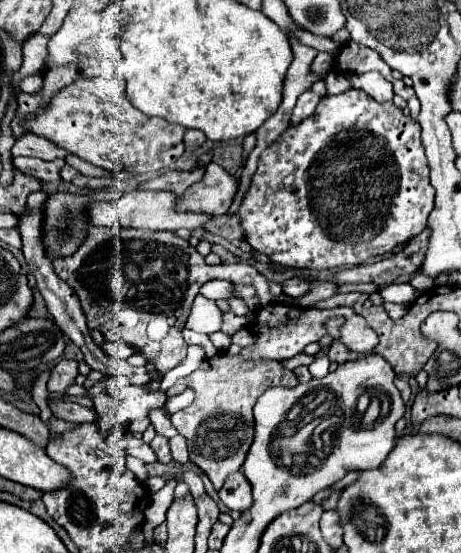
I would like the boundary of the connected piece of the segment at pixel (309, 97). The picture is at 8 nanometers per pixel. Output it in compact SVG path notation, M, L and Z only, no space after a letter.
M313 91L303 93L303 95L297 99L297 105L295 105L295 109L293 109L291 123L301 123L301 121L307 119L309 115L313 115L313 111L317 109L319 99L321 99L321 95L317 95L317 93L313 93Z

